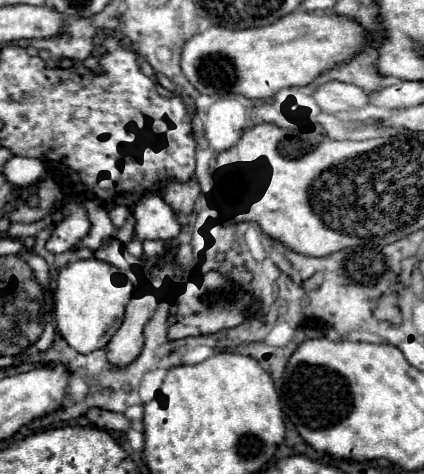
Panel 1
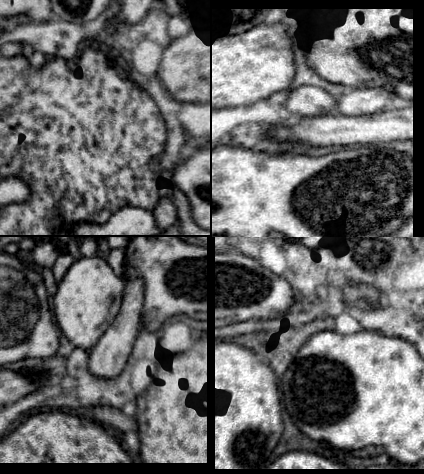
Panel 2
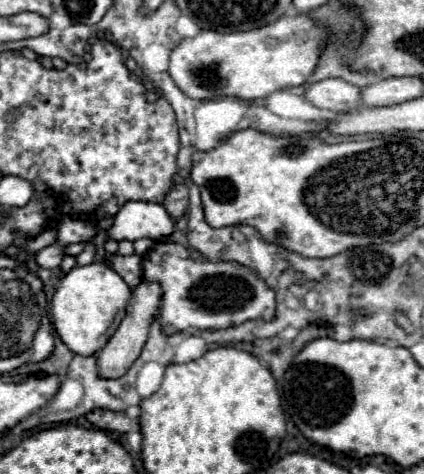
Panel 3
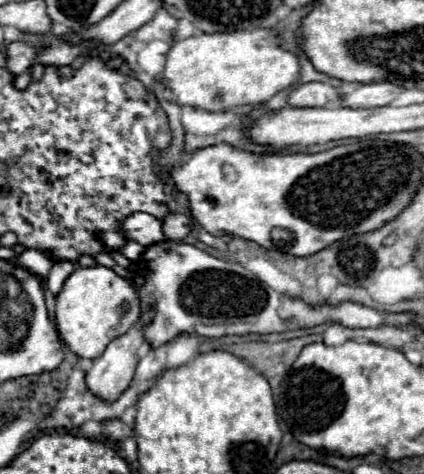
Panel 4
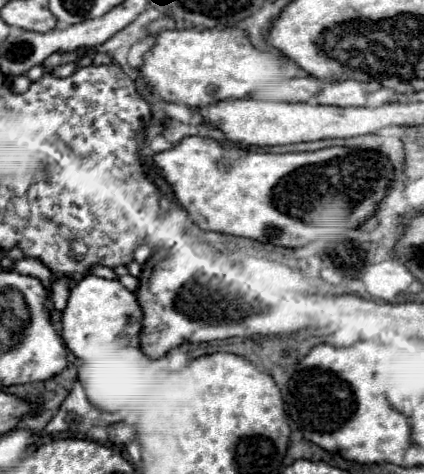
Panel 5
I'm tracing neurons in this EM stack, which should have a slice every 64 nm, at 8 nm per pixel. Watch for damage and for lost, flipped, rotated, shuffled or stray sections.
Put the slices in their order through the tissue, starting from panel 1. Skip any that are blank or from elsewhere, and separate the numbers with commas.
1, 3, 2, 4, 5

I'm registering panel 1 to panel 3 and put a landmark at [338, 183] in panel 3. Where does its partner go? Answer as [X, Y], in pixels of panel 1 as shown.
[335, 183]

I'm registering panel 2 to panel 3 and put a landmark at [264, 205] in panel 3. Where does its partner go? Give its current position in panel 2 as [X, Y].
[260, 215]

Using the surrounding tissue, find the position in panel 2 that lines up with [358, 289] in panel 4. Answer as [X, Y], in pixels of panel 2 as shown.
[368, 277]

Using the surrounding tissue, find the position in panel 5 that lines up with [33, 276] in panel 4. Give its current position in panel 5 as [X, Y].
[39, 283]

